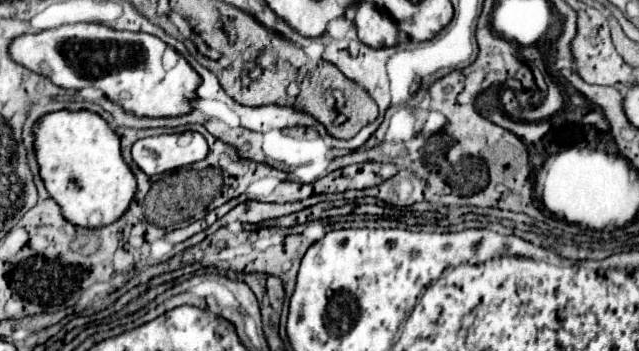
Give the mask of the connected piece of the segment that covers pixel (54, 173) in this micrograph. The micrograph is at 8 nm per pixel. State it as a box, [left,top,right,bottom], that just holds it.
[35,111,137,227]

